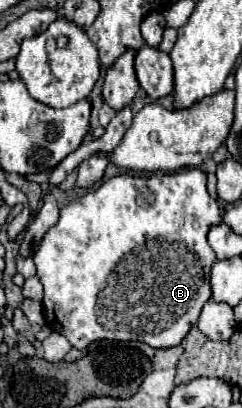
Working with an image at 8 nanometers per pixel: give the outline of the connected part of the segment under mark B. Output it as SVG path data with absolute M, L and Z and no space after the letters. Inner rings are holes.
M195 167L195 169L185 169L185 171L175 171L173 173L159 173L159 175L149 175L149 177L133 177L133 175L119 175L113 177L109 181L105 181L97 191L89 191L87 195L83 195L81 199L69 203L67 207L61 209L61 217L59 221L45 233L43 243L39 245L37 253L33 255L33 261L37 265L37 275L45 287L45 297L43 297L43 313L45 313L45 321L47 325L65 335L67 341L77 347L77 349L85 349L89 343L97 341L97 339L109 339L109 341L145 341L151 347L163 349L163 347L175 347L179 345L185 335L189 333L189 329L197 323L199 313L203 309L203 305L211 299L211 285L209 285L209 271L215 257L215 251L209 247L207 243L207 233L211 227L219 225L223 221L221 209L217 205L215 199L209 197L207 187L205 187L207 175ZM113 273L113 289L107 289L109 285L109 275Z

